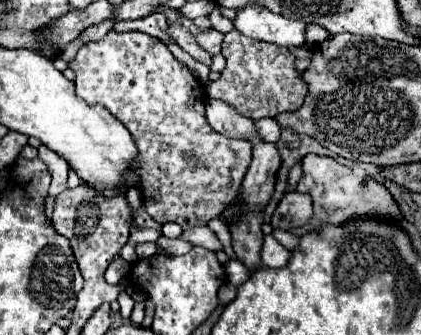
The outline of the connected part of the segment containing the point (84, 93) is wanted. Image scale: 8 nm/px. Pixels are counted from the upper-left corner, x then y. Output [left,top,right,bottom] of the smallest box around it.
[69,31,251,231]

